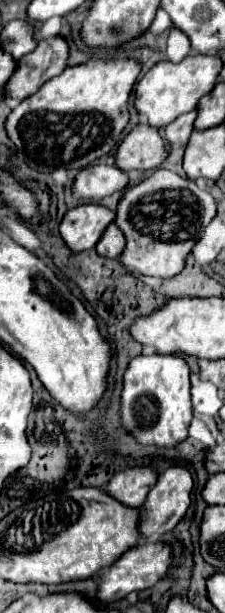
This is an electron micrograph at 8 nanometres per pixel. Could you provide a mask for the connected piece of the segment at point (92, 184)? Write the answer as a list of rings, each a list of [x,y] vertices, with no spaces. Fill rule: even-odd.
[[[96,164],[86,166],[76,174],[72,184],[72,196],[76,200],[102,200],[118,190],[124,190],[126,186],[128,186],[126,172],[114,166]]]

